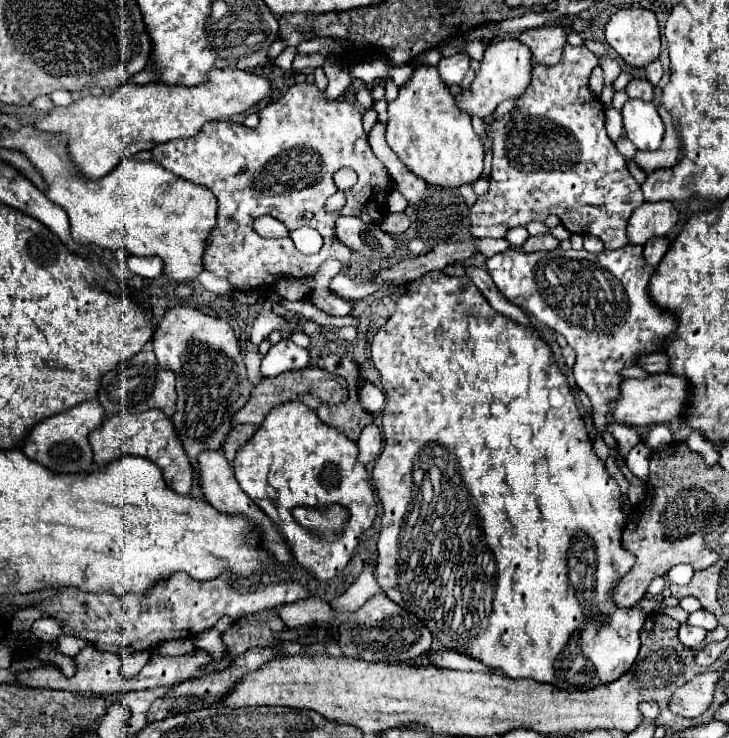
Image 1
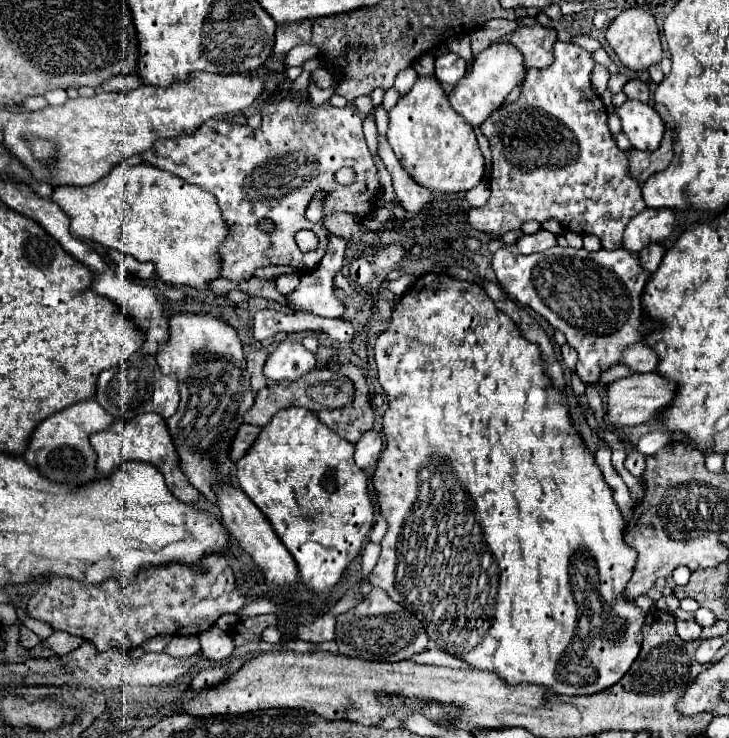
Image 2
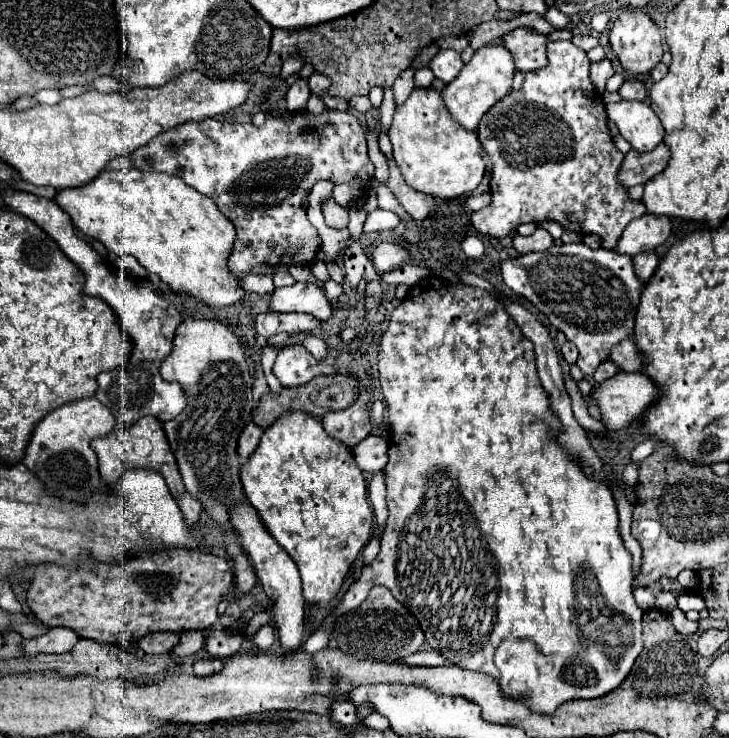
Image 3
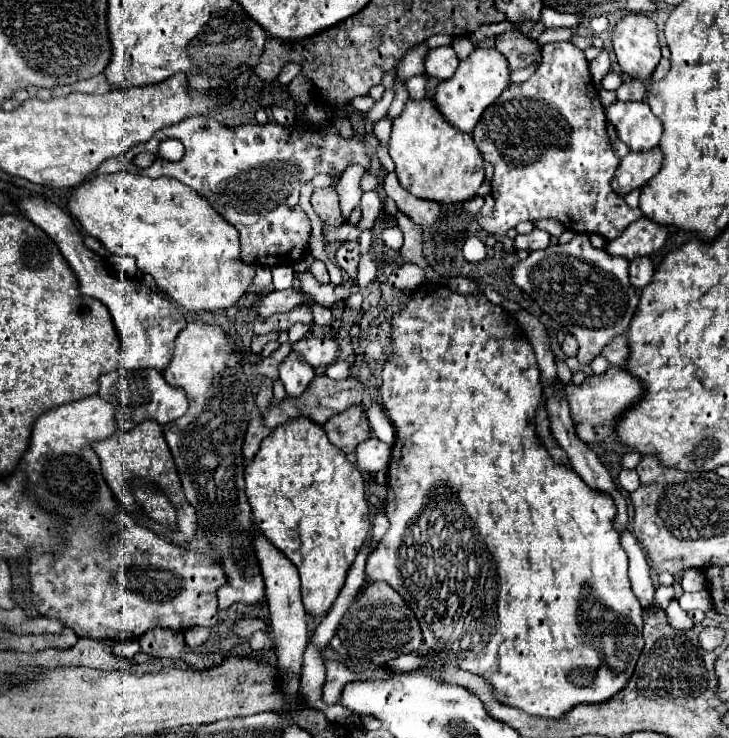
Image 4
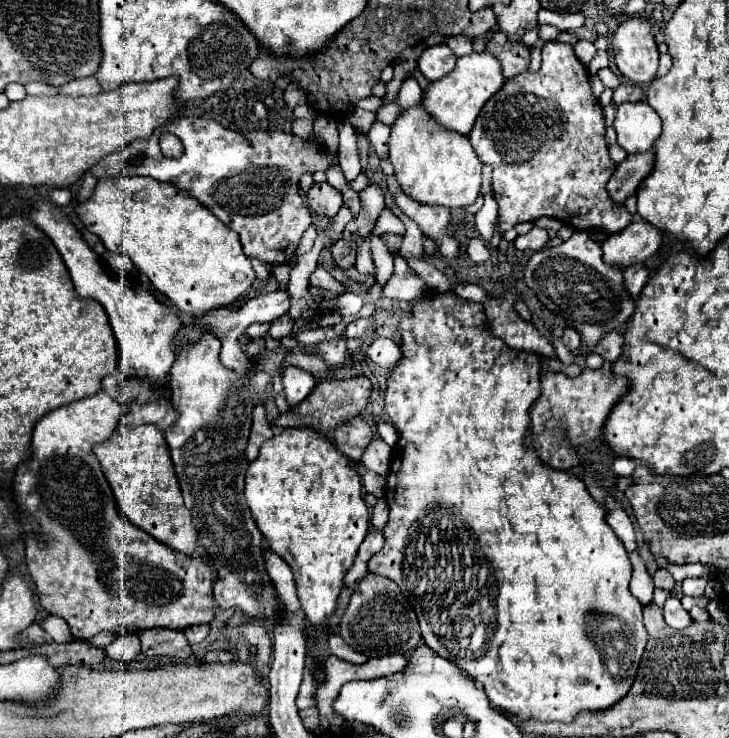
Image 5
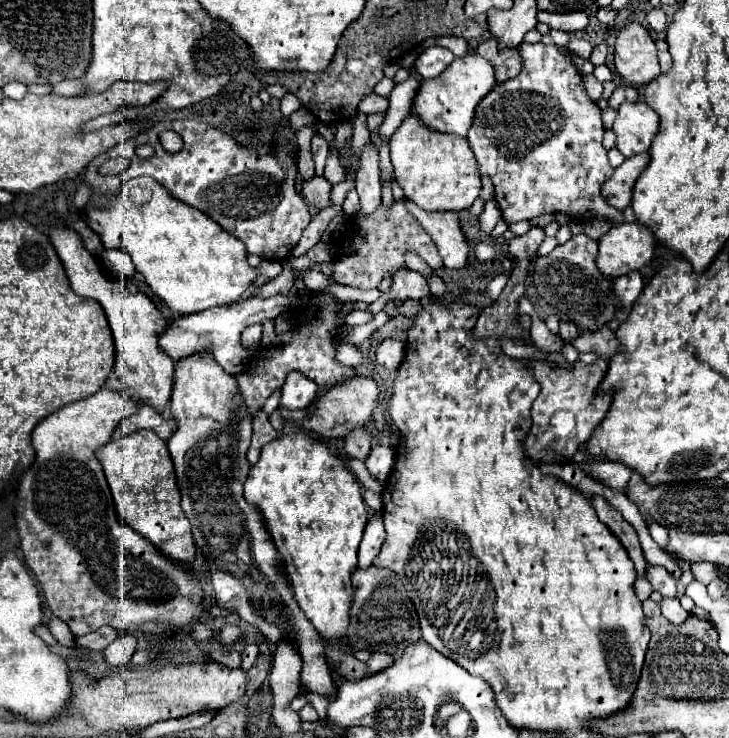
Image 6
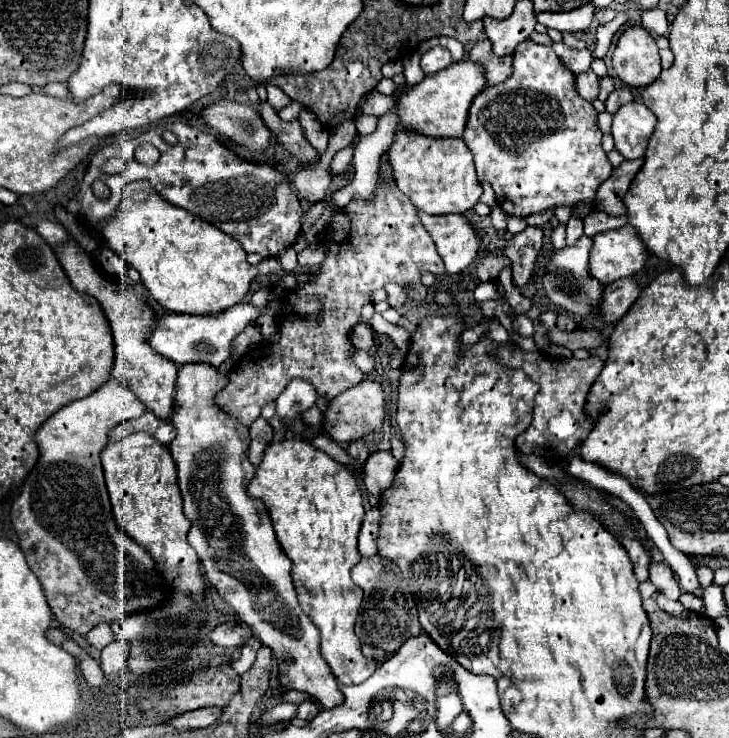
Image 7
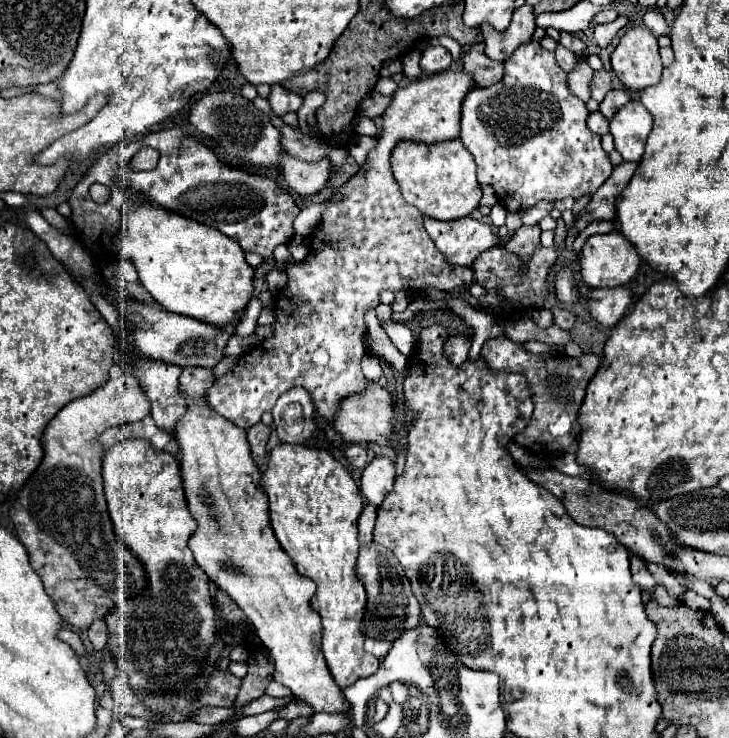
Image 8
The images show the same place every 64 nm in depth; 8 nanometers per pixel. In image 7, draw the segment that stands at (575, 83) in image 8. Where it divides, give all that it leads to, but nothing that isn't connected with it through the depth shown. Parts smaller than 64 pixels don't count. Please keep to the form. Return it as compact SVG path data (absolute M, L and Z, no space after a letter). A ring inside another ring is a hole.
M592 70L590 72L584 72L584 74L578 74L576 76L576 88L578 88L578 92L580 92L582 98L596 100L598 98L598 92L600 92L598 76Z

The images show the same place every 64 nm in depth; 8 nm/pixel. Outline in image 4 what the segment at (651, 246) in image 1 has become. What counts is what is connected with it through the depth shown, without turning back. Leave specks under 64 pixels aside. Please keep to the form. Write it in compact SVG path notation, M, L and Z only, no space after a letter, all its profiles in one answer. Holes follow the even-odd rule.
M640 256L640 260L632 260L630 262L630 280L632 284L636 284L638 290L642 290L654 274L654 264L650 256Z

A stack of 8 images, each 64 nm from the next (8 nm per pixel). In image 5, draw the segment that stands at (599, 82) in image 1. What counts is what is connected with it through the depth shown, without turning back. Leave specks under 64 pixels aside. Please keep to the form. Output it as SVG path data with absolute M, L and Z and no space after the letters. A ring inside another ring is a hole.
M598 50L596 52L596 56L592 58L592 62L588 64L588 70L590 70L590 74L598 74L598 70L600 68L606 68L608 66L608 54L606 54L606 50Z

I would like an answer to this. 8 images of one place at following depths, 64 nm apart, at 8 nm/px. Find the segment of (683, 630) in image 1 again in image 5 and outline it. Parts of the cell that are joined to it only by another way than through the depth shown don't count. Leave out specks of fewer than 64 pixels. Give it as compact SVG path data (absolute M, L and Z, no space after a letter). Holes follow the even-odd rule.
M670 596L666 600L666 604L664 604L664 620L666 620L668 626L672 626L676 630L682 630L682 628L692 624L690 614L682 608L682 604L680 604L680 600L676 596Z

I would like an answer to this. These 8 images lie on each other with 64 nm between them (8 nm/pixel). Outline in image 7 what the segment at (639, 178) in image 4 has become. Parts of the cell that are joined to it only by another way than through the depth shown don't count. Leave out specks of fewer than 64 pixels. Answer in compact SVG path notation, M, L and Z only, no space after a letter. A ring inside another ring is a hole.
M644 158L640 160L624 160L618 168L614 168L612 176L598 188L596 194L596 210L608 212L612 216L624 216L626 208L624 208L624 196L634 180L634 176L638 174L638 168L644 164Z

